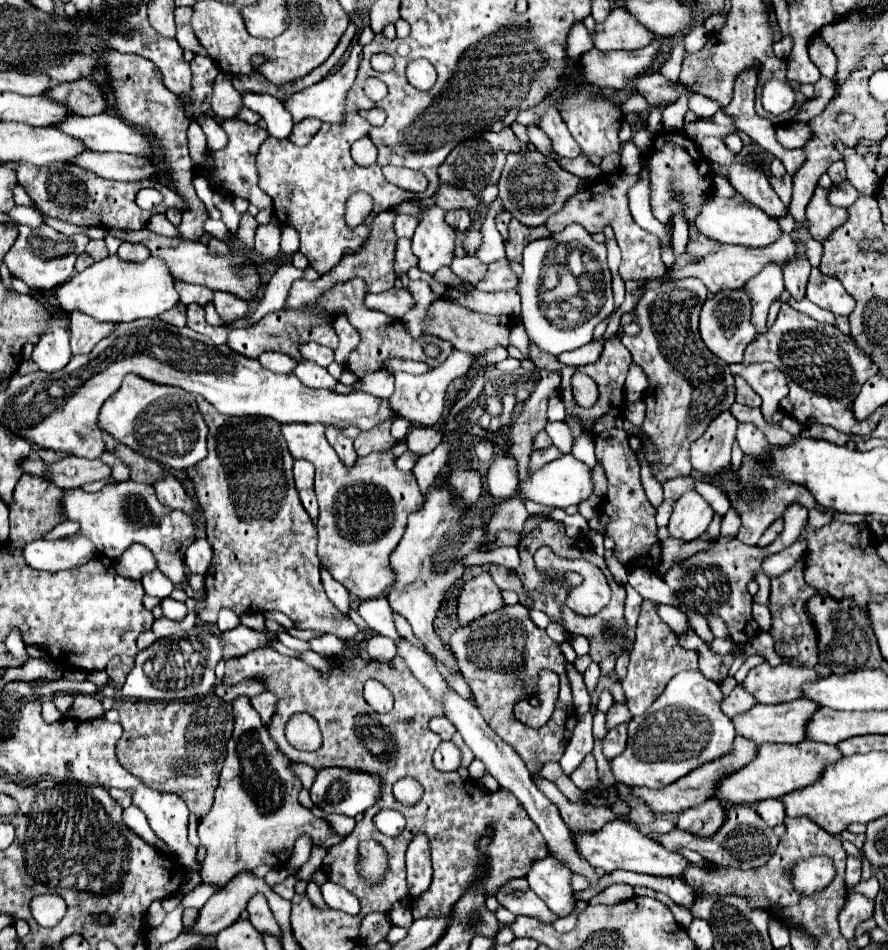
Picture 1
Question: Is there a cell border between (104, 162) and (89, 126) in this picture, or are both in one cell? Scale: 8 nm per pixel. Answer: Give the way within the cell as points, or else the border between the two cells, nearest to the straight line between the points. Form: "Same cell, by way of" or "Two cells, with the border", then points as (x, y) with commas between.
Two cells, with the border (85, 148), (91, 149), (92, 151), (118, 152), (127, 153), (130, 155), (150, 157)

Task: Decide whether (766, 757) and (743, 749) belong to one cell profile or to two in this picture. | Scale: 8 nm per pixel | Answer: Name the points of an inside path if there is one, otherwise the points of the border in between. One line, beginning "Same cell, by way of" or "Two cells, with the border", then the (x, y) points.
Two cells, with the border (711, 798), (713, 788), (721, 778), (724, 778), (724, 775), (729, 775), (754, 760), (758, 746)

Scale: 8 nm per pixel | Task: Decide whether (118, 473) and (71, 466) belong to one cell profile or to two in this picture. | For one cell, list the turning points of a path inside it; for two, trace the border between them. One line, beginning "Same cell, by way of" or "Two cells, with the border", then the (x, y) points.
Two cells, with the border (100, 458), (103, 462), (107, 463), (110, 466), (111, 479)

